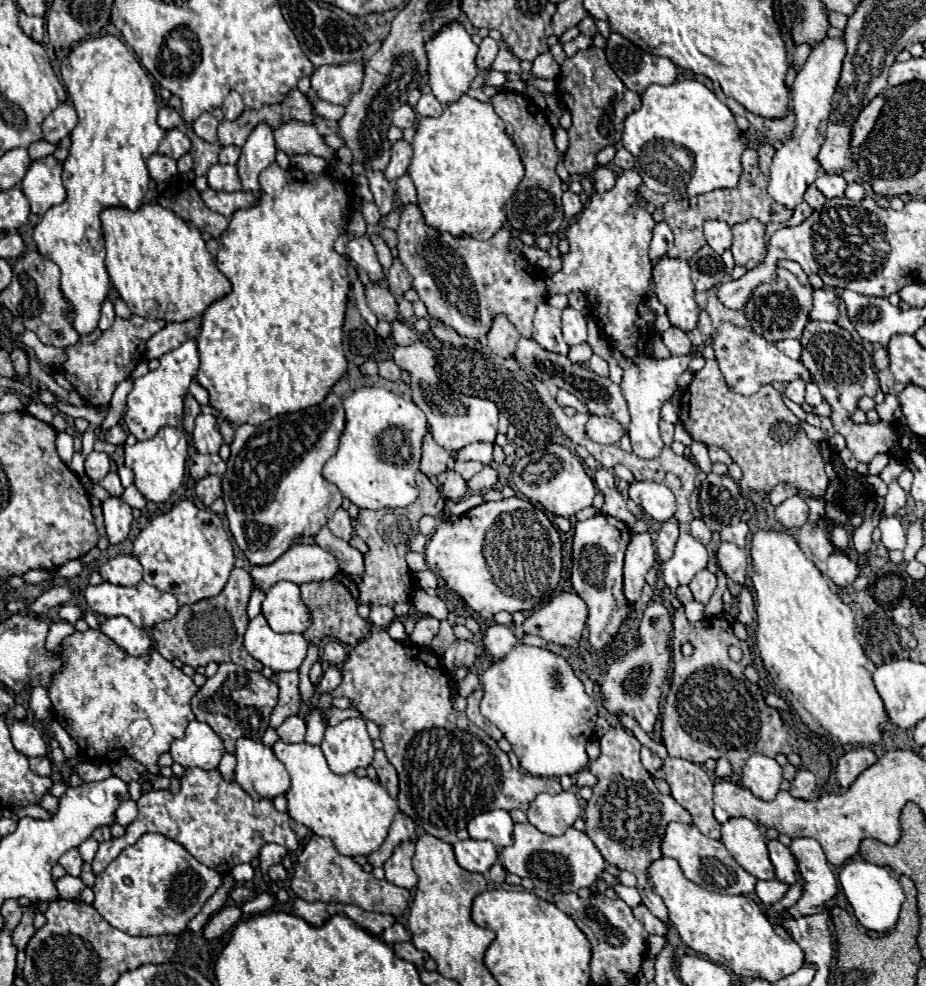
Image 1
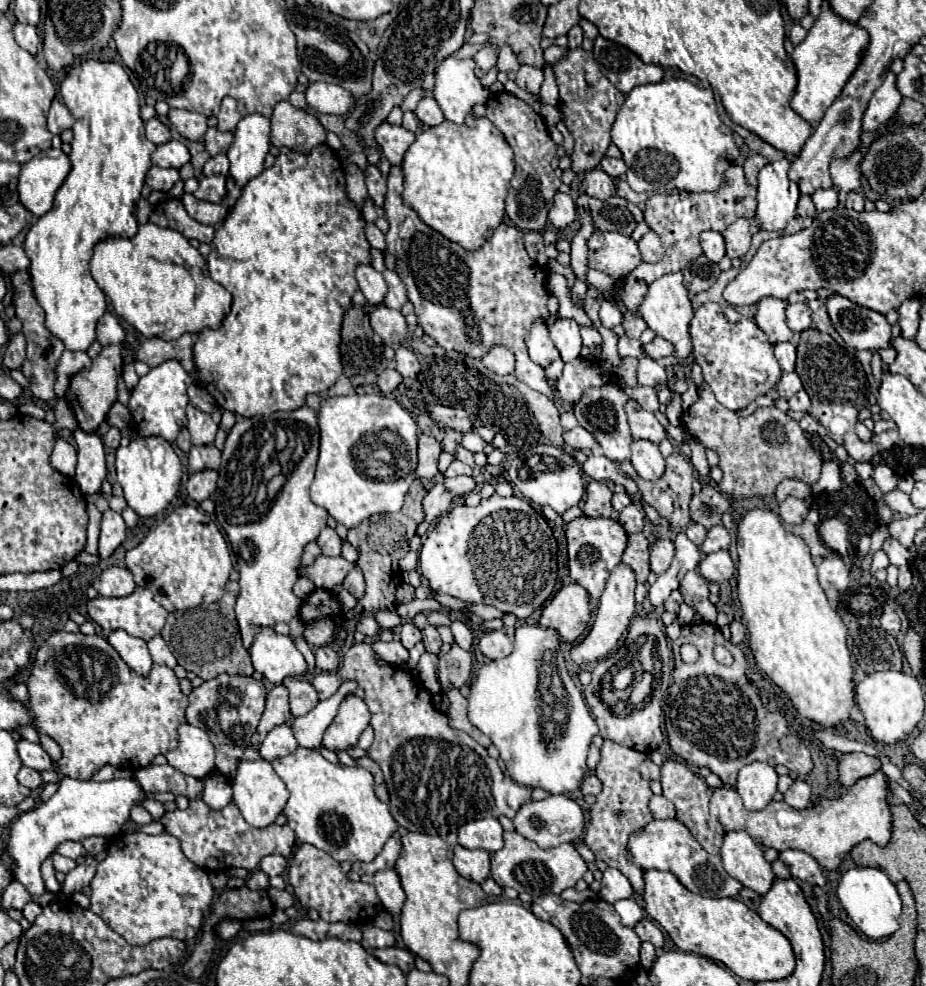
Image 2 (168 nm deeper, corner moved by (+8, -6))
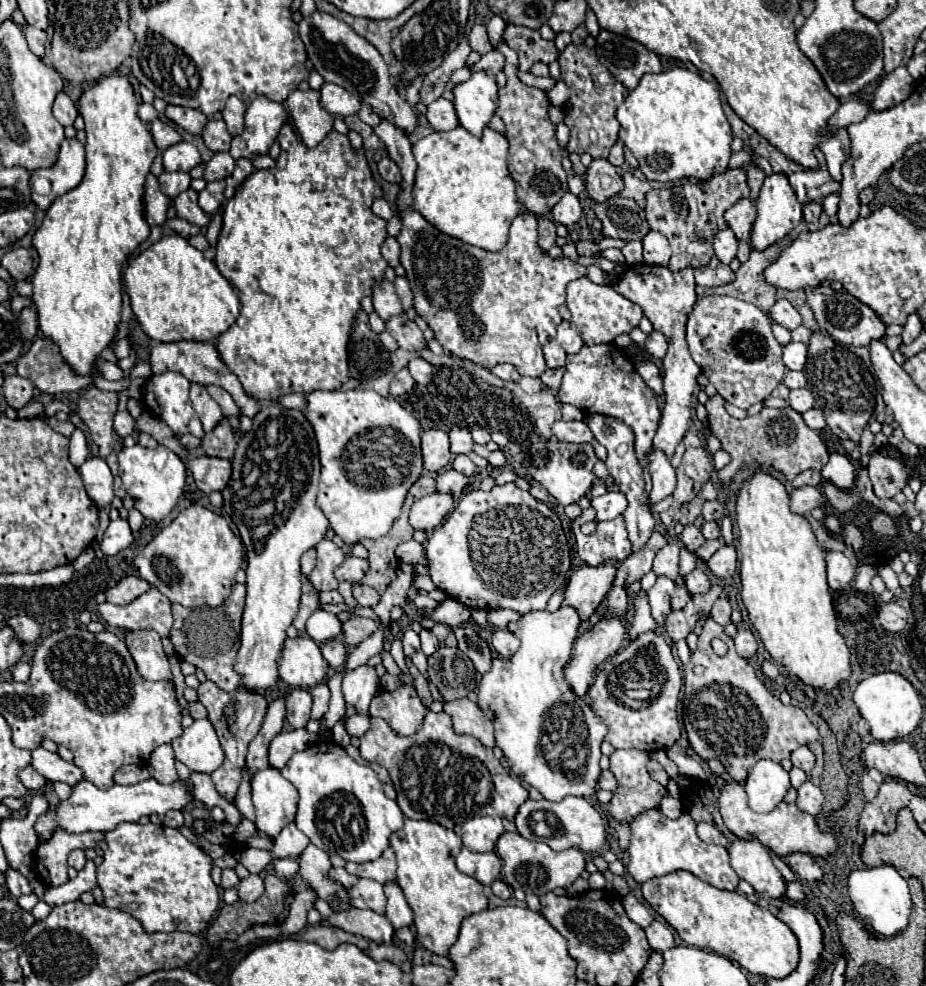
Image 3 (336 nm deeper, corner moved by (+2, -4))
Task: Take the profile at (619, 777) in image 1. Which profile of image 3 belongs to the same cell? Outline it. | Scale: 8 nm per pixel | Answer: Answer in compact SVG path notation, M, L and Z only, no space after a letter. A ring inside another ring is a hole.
M616 749L610 755L610 771L618 781L618 787L612 793L612 801L608 803L608 813L614 821L632 823L638 817L638 813L644 813L646 809L656 809L660 799L666 795L666 789L658 781L654 781L646 771L648 761L650 761L650 755L640 749Z

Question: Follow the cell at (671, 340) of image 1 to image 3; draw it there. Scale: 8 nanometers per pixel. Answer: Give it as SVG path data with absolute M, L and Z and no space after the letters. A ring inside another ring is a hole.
M652 331L652 333L648 333L648 337L646 337L646 343L644 343L644 349L656 359L656 361L660 361L660 359L664 359L664 355L666 355L666 351L668 351L668 343L666 343L666 337L662 335L662 333L658 333L658 331Z

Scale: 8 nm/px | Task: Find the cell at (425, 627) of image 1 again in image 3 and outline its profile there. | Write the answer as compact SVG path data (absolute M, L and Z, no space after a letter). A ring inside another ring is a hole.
M406 629L402 635L402 643L404 643L404 655L412 657L416 651L420 651L420 637L414 629Z

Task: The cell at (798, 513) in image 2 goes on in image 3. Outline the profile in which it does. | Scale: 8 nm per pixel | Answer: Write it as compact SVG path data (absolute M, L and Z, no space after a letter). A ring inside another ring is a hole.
M800 487L790 493L790 509L798 515L808 515L814 507L822 507L824 497L816 487Z

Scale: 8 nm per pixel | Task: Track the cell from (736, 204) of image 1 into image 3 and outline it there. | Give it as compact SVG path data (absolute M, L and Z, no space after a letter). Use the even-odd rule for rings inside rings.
M728 169L722 175L712 177L706 183L688 183L680 187L652 189L646 195L646 221L652 231L666 235L672 247L672 259L668 263L670 271L680 271L684 267L708 265L714 249L714 235L726 227L724 213L740 199L750 197L750 187L746 183L744 169Z

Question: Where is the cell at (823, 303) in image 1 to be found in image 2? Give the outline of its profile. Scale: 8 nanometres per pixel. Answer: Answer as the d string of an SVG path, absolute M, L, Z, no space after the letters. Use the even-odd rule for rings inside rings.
M788 303L786 323L794 333L800 333L812 325L812 311L804 303Z

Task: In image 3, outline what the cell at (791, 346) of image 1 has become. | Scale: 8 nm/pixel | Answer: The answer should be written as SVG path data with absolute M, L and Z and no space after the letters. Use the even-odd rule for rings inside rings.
M788 343L784 347L784 363L792 371L802 371L806 365L806 345L804 343Z

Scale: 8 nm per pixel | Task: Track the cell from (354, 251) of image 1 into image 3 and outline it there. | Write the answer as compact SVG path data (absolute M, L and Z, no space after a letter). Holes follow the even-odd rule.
M388 279L374 281L374 287L372 287L372 301L374 301L376 313L378 313L384 321L390 319L392 315L402 313L402 305L400 305L400 299L398 299L398 295L396 295L394 283L388 281Z

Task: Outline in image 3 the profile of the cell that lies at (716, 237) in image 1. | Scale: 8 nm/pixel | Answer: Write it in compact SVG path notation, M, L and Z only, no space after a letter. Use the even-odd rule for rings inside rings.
M722 229L722 231L716 233L716 237L714 237L714 253L722 263L728 265L736 257L736 247L738 247L736 235L730 229Z

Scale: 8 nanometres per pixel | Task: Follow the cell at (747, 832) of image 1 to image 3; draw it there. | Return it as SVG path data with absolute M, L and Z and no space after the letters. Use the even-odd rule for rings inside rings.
M734 839L728 847L730 865L748 881L760 897L778 899L786 893L786 881L774 867L770 851L758 839Z

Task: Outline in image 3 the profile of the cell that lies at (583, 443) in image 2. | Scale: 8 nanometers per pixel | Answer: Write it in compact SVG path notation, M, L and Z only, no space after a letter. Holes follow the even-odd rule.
M556 421L552 425L552 433L558 437L558 441L568 441L568 443L594 441L594 435L590 433L590 427L584 421Z

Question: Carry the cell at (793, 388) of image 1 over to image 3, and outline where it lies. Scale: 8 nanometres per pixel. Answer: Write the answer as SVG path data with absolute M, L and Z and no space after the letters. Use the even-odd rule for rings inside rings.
M788 371L788 373L784 375L784 385L786 385L788 389L806 387L806 377L804 377L804 373L800 373L800 371Z

